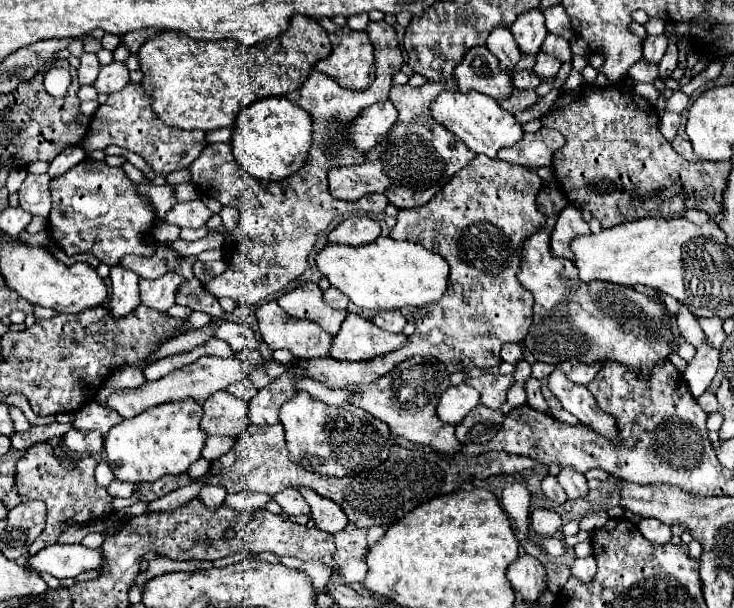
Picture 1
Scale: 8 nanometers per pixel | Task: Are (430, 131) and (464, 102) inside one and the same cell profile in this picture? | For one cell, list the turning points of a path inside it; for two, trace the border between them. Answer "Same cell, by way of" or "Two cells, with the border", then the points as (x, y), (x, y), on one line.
Two cells, with the border (458, 90), (441, 91), (439, 96), (430, 104), (429, 111), (437, 123), (451, 131), (456, 138), (463, 141), (476, 155)

